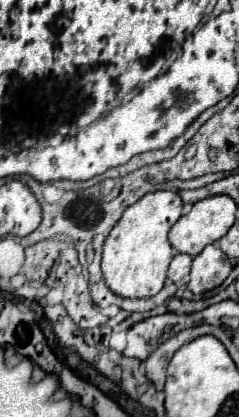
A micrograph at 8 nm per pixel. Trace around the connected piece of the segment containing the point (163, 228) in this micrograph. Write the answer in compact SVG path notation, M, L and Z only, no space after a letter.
M175 191L147 193L143 199L125 209L119 223L113 227L103 247L103 275L107 287L125 299L145 299L161 291L167 267L175 257L173 247L167 241L169 229L179 221L183 201Z

